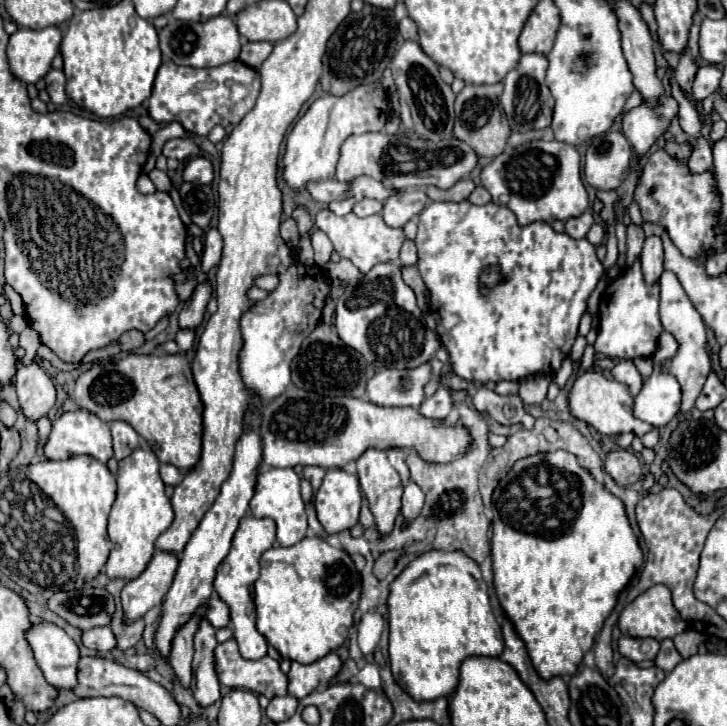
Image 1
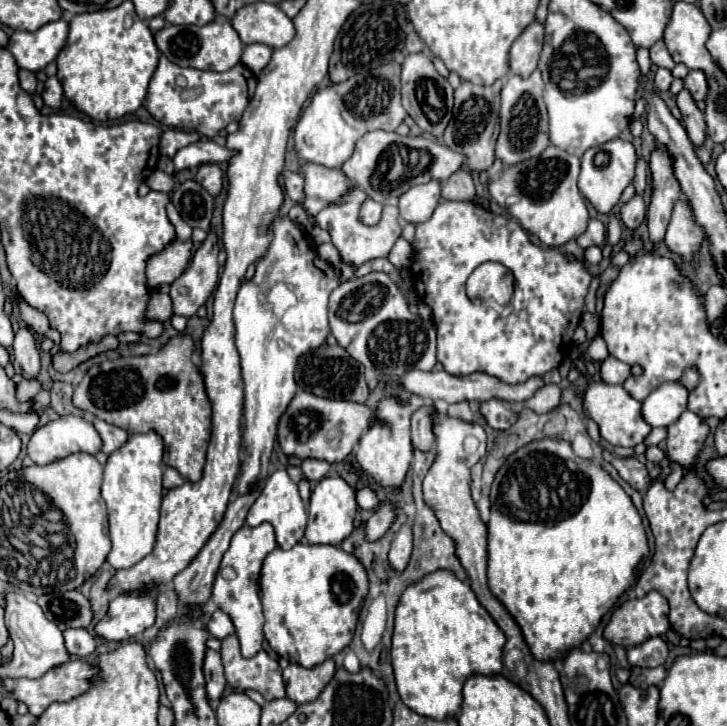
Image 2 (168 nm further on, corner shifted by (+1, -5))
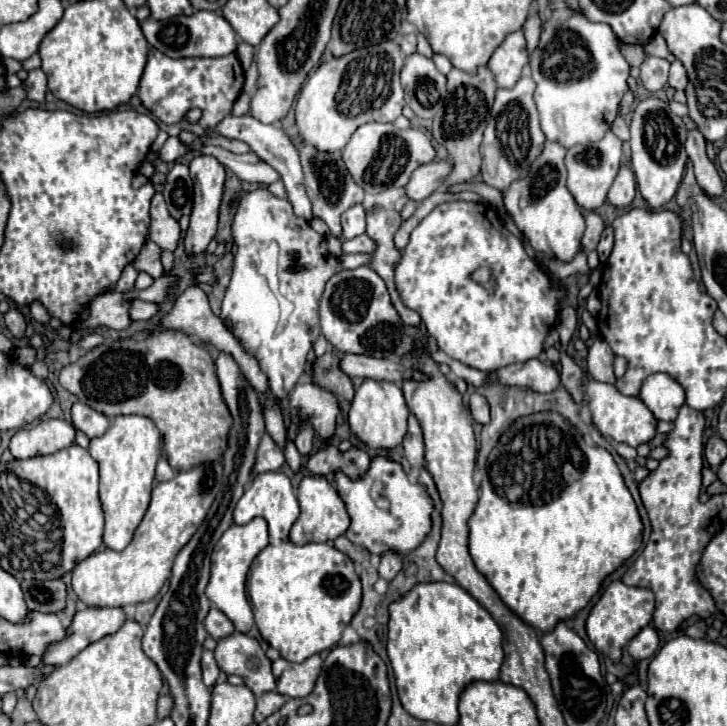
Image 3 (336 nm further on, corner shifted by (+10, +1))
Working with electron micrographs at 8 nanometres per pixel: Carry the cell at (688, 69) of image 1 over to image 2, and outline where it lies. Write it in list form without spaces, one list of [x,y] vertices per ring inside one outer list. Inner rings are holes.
[[[685,88],[677,94],[677,106],[683,114],[683,124],[685,124],[689,140],[693,142],[693,146],[701,148],[705,144],[707,124],[705,124],[705,118],[703,118],[703,112],[699,112],[699,108],[695,106],[691,94]]]

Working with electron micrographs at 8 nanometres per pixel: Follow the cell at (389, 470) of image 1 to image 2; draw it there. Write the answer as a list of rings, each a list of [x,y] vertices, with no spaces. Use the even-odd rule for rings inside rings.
[[[383,396],[377,404],[377,420],[371,424],[371,428],[361,436],[357,446],[357,464],[361,470],[371,476],[381,486],[401,486],[405,480],[405,474],[409,470],[409,460],[413,458],[413,446],[411,446],[411,434],[409,434],[409,420],[411,414],[423,406],[421,396],[409,396],[407,402],[401,402],[397,396]]]

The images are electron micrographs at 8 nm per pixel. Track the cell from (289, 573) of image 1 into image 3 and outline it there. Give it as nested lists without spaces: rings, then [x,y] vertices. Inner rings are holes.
[[[268,544],[252,562],[248,594],[262,638],[288,662],[304,662],[312,654],[338,644],[342,630],[360,608],[360,578],[354,562],[332,544]]]

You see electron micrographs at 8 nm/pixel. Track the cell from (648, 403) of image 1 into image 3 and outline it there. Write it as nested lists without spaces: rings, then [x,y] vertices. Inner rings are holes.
[[[652,374],[640,390],[640,400],[648,406],[656,420],[674,420],[686,396],[682,386],[668,374]]]

